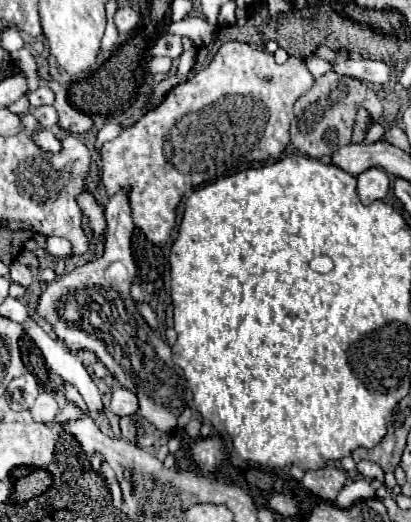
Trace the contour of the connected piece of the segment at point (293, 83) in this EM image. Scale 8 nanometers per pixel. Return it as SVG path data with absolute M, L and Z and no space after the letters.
M225 42L207 68L197 72L191 80L171 88L157 108L151 108L135 126L103 144L101 180L107 196L117 194L121 188L129 188L135 226L141 228L147 240L165 246L177 226L177 206L187 192L193 192L215 178L233 174L241 164L275 162L281 158L291 140L289 124L293 120L293 104L313 88L313 82L315 78L301 58L291 56L283 66L279 66L273 60L273 54L265 50L255 50L245 42Z

